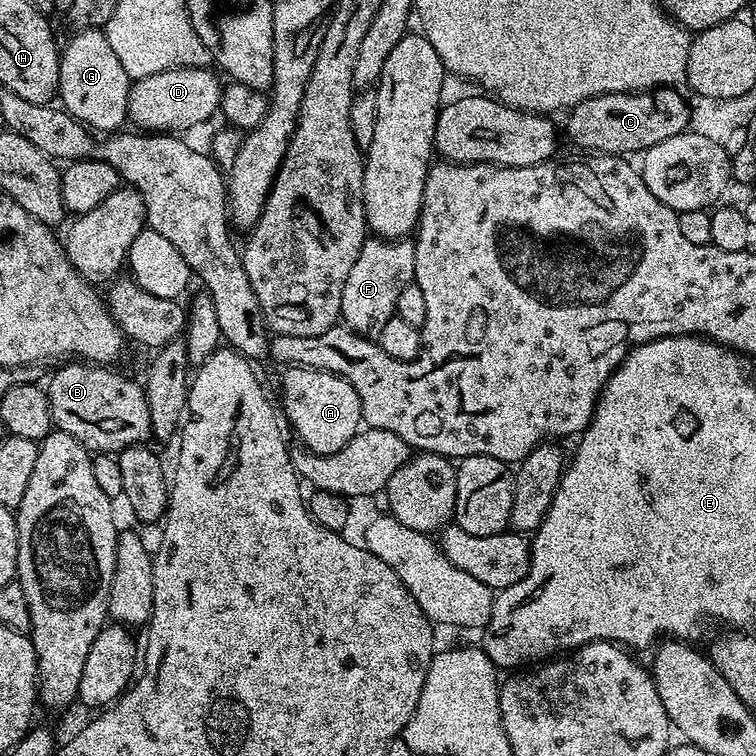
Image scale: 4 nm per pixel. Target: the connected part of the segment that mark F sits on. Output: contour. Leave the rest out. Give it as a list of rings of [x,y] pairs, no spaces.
[[[369,238],[362,250],[358,250],[358,262],[350,269],[350,274],[342,286],[342,306],[340,320],[351,332],[361,338],[379,337],[382,326],[396,315],[398,294],[416,279],[414,270],[415,243],[411,239],[386,240]]]

